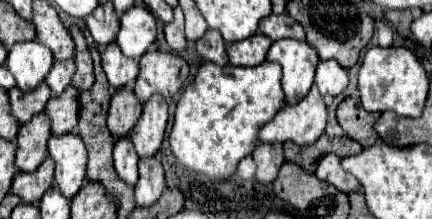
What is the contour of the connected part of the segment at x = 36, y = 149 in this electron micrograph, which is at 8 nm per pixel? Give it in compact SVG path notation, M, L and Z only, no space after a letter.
M36 114L36 118L20 126L16 136L18 172L34 172L48 158L48 148L46 148L48 138L50 130L48 130L48 118L44 118L44 114Z

